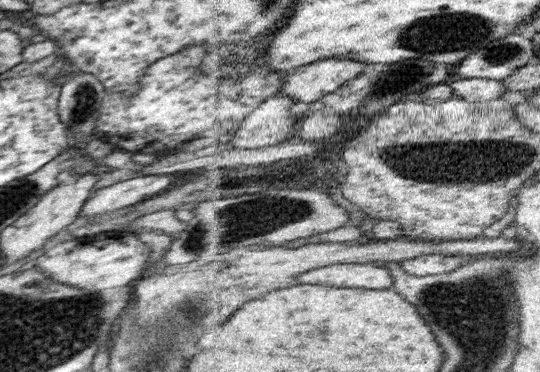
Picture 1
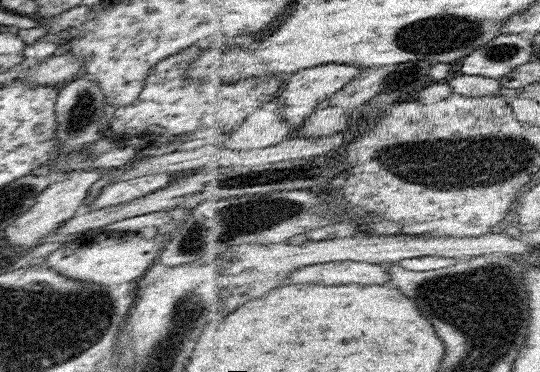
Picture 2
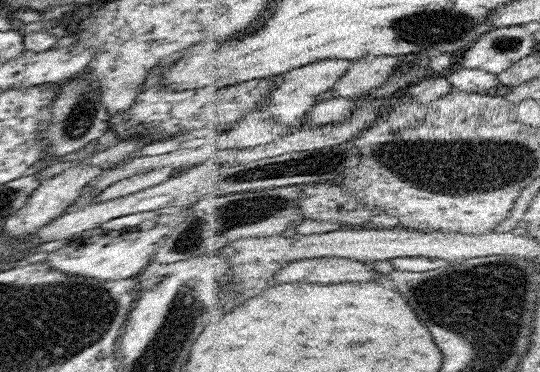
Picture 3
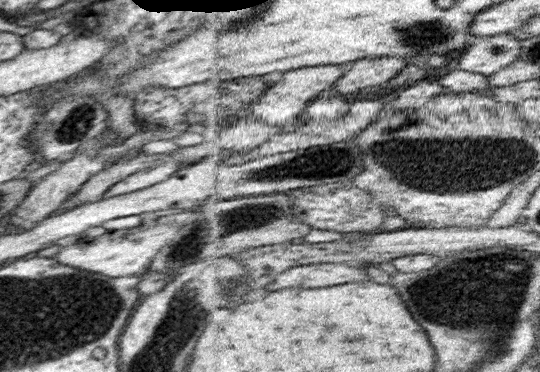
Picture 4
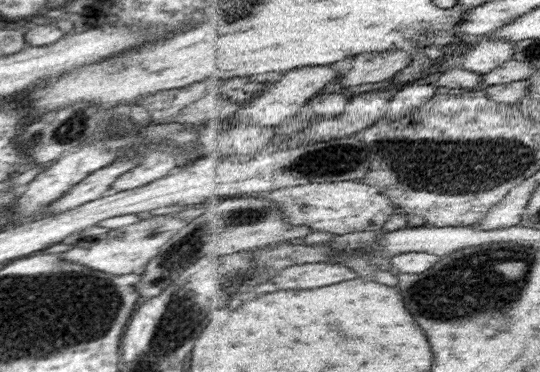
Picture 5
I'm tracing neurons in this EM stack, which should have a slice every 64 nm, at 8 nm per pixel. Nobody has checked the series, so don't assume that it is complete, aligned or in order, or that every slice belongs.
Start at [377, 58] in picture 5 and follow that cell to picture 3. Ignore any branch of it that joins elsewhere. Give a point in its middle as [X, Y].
[371, 71]

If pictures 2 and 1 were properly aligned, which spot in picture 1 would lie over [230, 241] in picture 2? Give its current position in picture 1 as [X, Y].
[231, 242]

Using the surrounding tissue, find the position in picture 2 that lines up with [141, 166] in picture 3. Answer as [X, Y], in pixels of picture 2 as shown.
[142, 167]

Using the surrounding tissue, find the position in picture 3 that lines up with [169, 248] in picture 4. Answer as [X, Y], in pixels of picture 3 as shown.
[167, 244]

